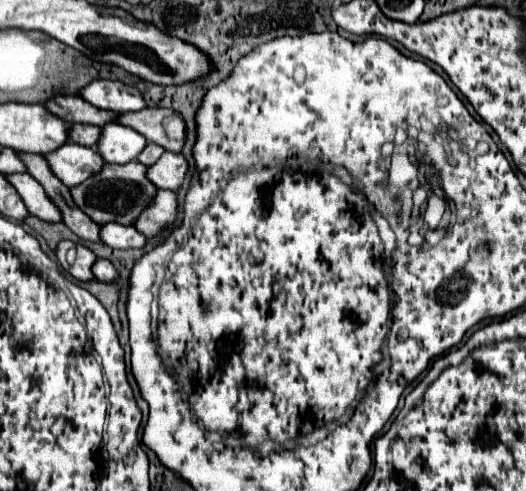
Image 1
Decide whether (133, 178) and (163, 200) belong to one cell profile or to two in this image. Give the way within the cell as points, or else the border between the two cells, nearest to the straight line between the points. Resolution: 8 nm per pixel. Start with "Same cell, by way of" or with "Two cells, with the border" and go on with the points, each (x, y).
Two cells, with the border (133, 226), (133, 222), (140, 216), (141, 210), (144, 210), (145, 206), (148, 206), (148, 203), (152, 200), (152, 197), (157, 193), (157, 190)

